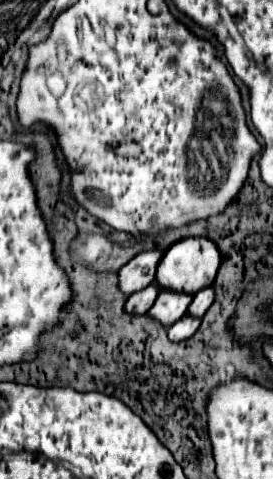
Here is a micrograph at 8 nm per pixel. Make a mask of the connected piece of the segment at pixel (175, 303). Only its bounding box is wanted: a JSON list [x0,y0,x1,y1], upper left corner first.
[149,291,193,325]

